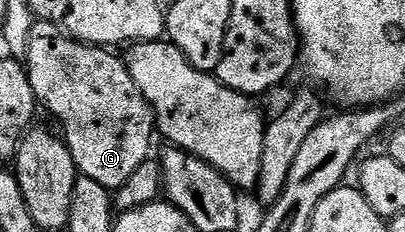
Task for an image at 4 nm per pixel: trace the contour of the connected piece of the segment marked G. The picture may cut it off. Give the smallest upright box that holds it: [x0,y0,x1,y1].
[24,20,156,190]

